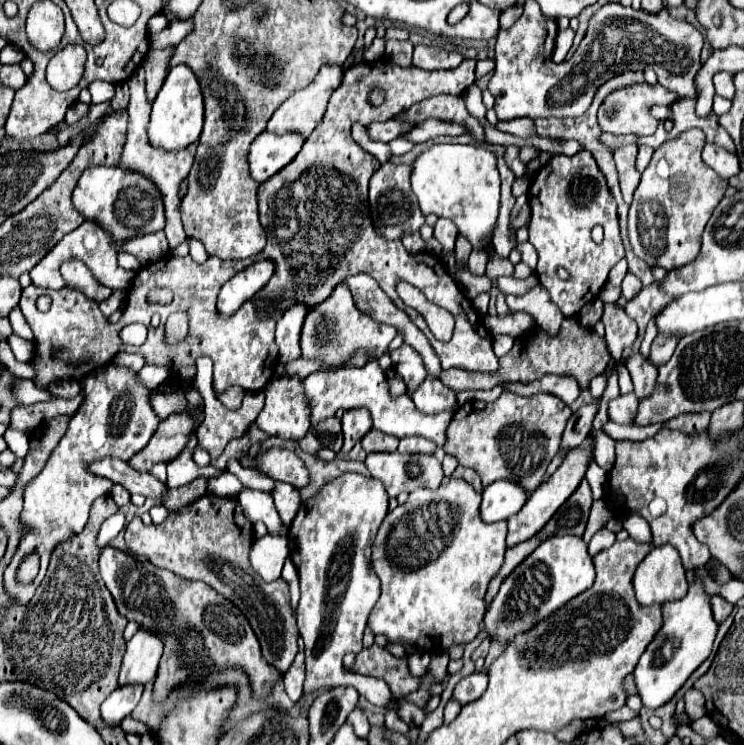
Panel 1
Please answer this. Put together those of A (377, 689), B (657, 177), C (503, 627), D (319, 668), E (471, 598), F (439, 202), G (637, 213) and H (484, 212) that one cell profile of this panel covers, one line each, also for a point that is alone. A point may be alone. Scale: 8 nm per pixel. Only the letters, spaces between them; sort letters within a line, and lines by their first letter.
A D
B G
C
E
F H

